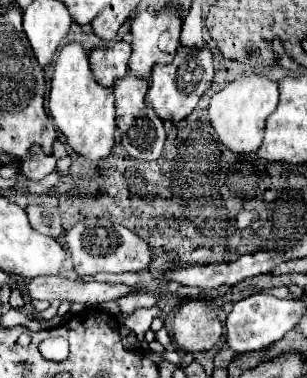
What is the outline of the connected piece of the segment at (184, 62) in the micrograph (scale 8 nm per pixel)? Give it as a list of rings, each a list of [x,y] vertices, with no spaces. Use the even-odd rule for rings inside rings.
[[[180,47],[172,63],[156,65],[152,69],[152,83],[146,93],[146,103],[154,107],[154,111],[162,121],[174,121],[174,123],[182,121],[192,113],[200,97],[210,89],[212,77],[214,77],[214,65],[212,65],[212,53],[208,49]]]

